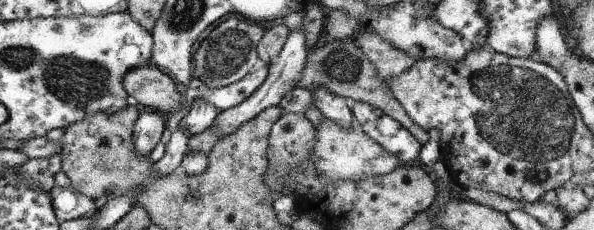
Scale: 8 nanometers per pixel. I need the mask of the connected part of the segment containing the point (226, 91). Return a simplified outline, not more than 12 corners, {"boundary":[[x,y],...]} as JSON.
{"boundary":[[260,62],[236,82],[201,92],[221,111],[246,100],[264,82]]}

